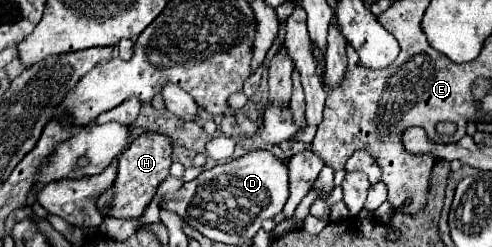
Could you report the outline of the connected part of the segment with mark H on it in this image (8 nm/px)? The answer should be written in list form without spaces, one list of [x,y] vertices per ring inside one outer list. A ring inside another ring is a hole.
[[[144,133],[136,137],[118,159],[118,177],[114,183],[110,211],[102,215],[138,219],[142,211],[148,207],[148,203],[152,201],[158,185],[170,175],[170,165],[172,165],[172,145],[168,137],[158,133]]]

